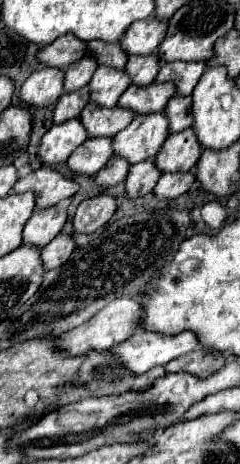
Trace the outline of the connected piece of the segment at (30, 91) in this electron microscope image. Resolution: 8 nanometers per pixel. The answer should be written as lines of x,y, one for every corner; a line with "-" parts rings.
39,68
23,82
19,90
19,98
27,106
47,108
55,104
57,98
63,94
61,84
63,84
63,70

